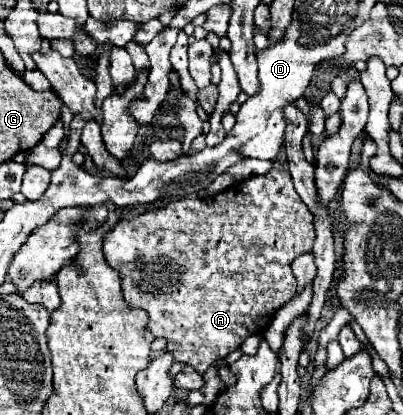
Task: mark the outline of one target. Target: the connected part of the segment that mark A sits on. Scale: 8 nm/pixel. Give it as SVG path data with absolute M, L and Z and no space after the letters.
M271 169L265 175L239 181L211 199L169 201L165 207L155 207L135 219L121 219L103 239L103 253L107 263L123 277L125 301L149 313L151 333L167 339L167 351L175 355L175 361L205 373L215 359L239 349L245 337L267 329L277 309L295 295L291 261L309 253L313 243L313 213L297 195L289 171Z

